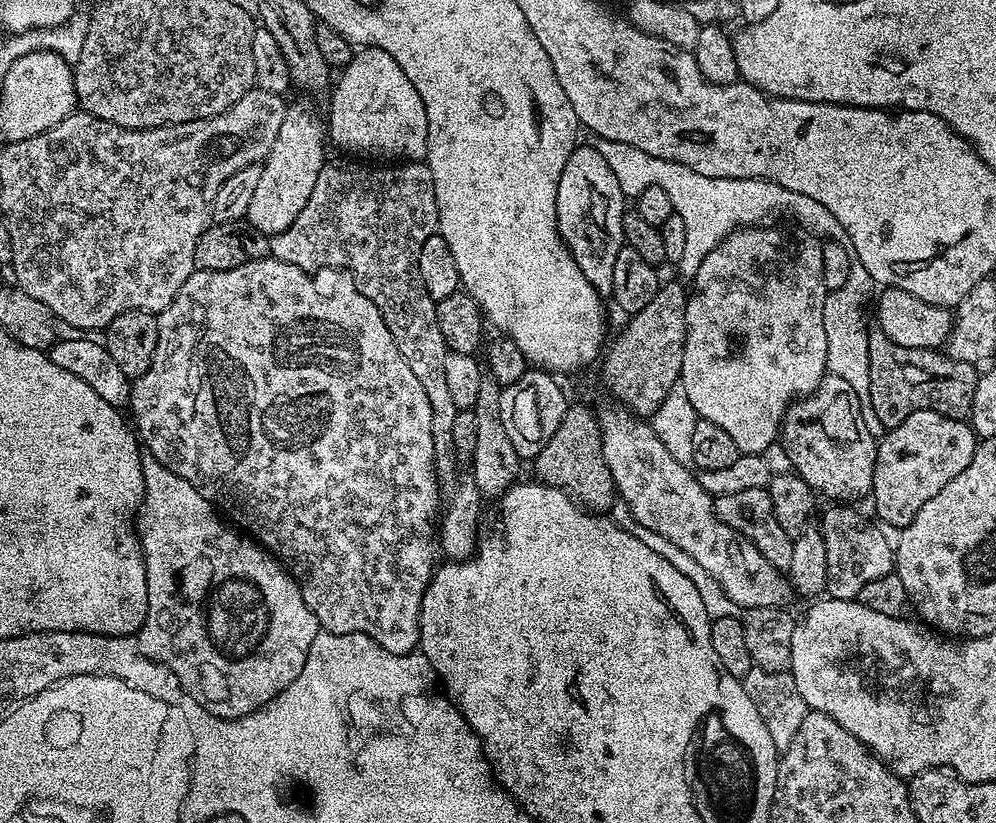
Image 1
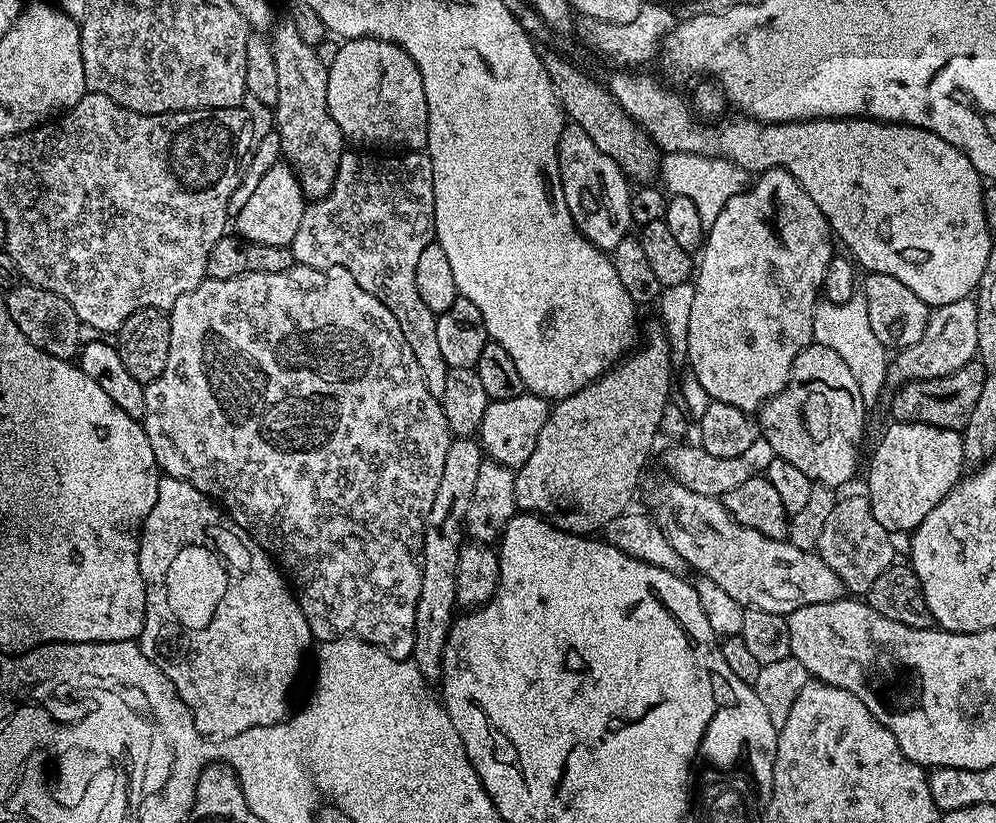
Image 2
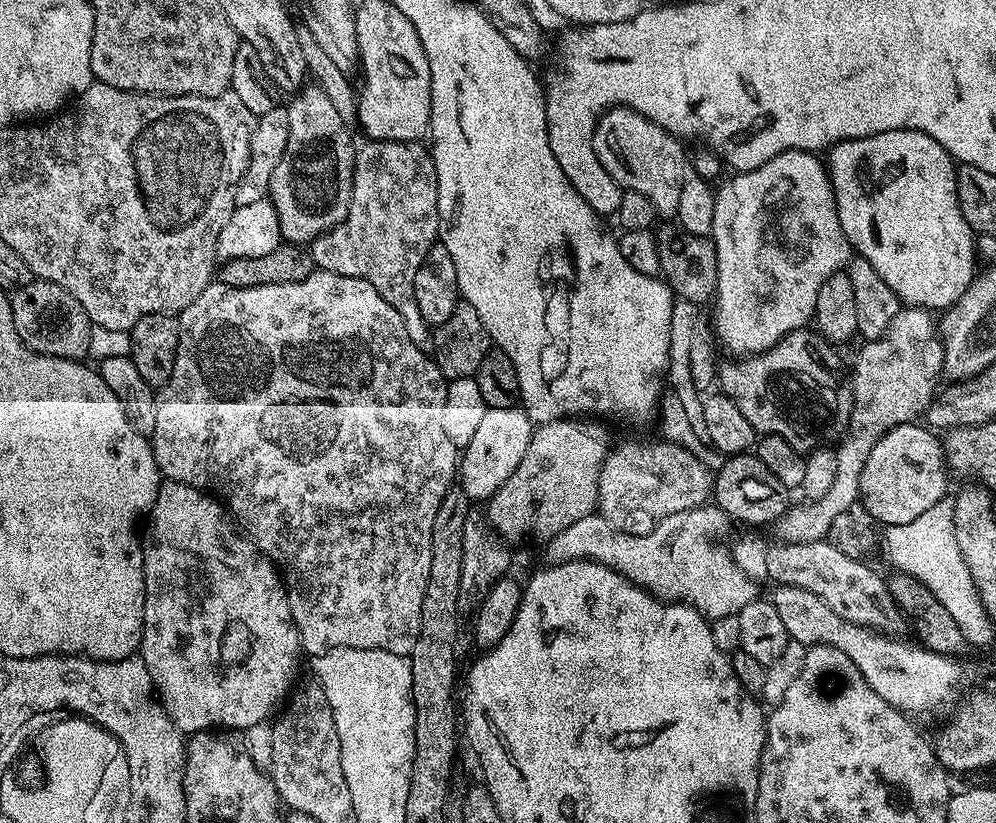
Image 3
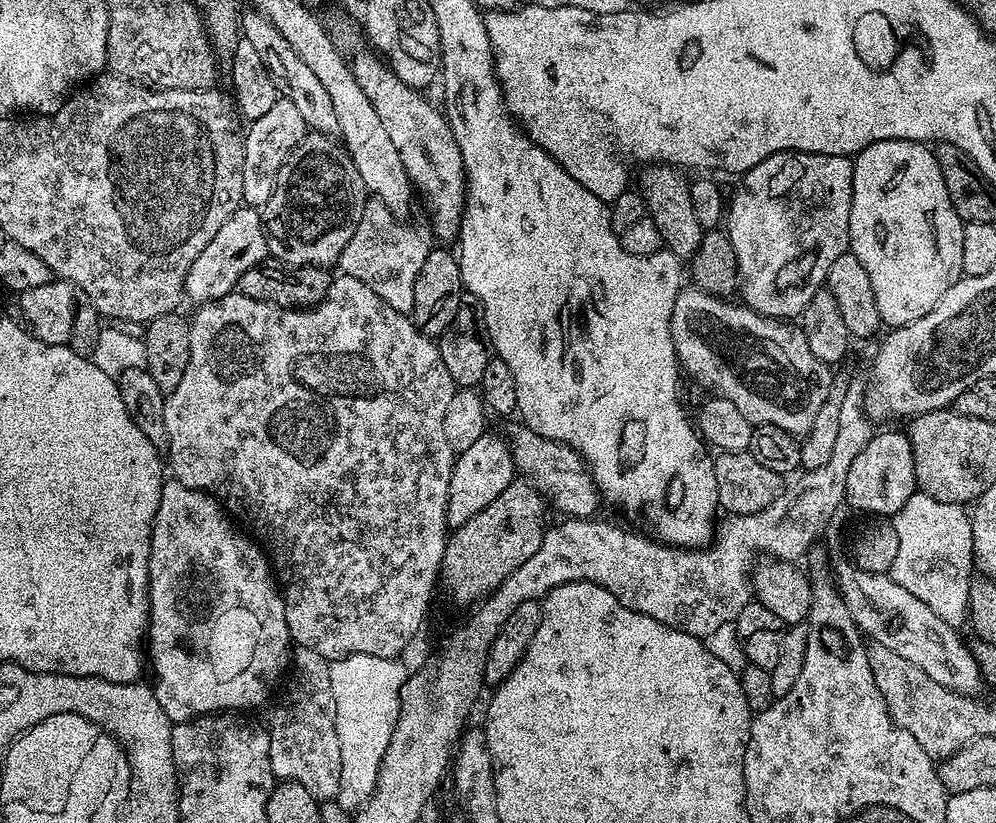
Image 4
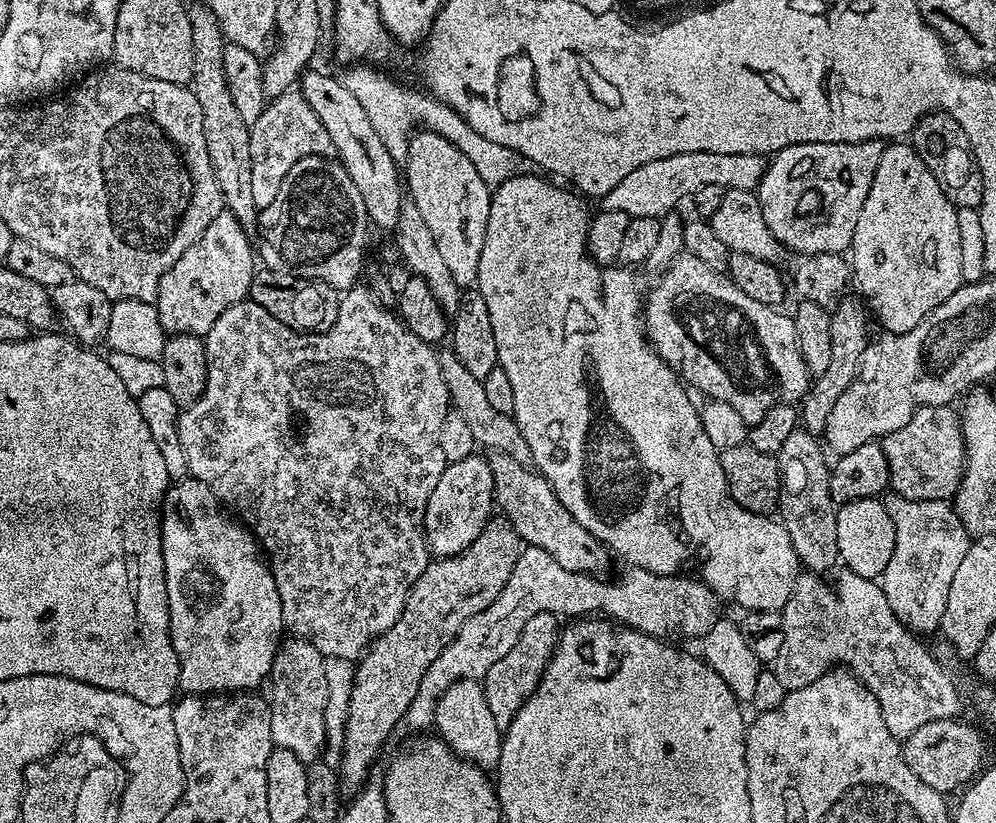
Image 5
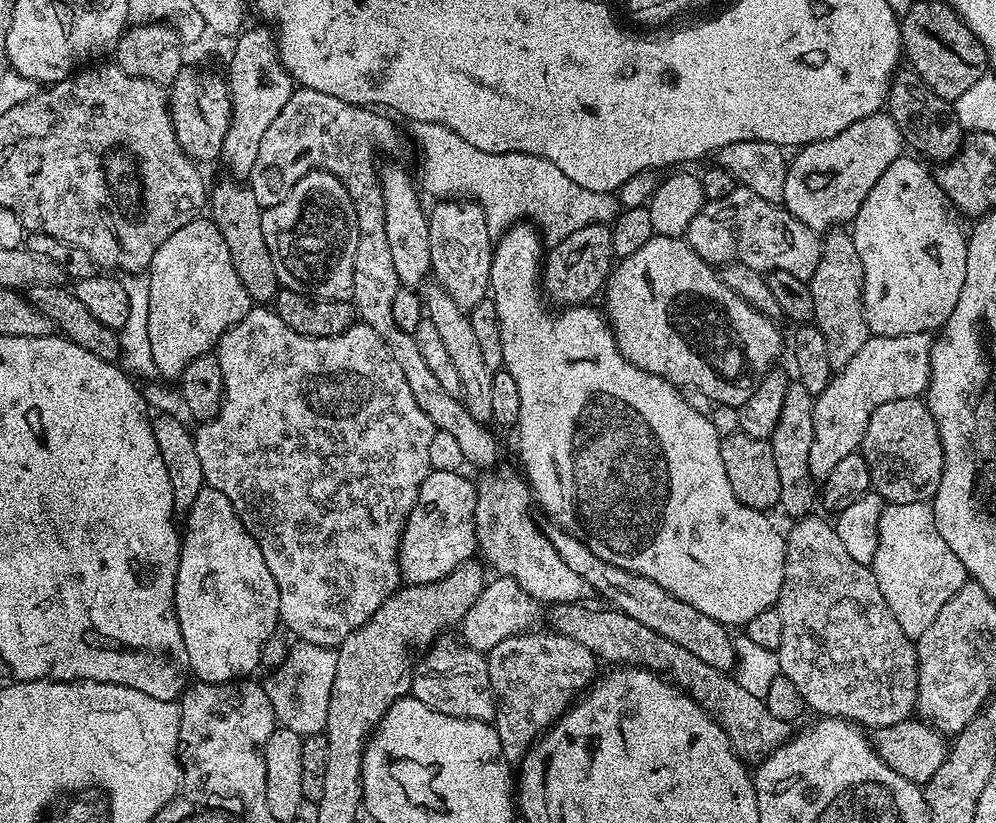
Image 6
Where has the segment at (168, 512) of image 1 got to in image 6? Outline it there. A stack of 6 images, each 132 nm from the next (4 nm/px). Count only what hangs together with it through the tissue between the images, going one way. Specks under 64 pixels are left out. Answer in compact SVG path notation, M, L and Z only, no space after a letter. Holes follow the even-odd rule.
M205 486L194 498L194 506L187 509L188 529L183 529L180 542L180 565L178 566L178 578L176 579L176 617L178 626L182 630L182 642L186 642L186 654L188 655L188 667L191 675L197 681L206 684L226 684L241 678L248 678L253 675L252 671L260 664L260 655L268 644L268 639L275 634L280 624L280 603L278 602L278 586L274 582L274 574L270 574L270 566L266 566L266 558L262 558L262 550L258 542L242 526L234 506L230 506L230 498L222 494L222 490L214 490Z

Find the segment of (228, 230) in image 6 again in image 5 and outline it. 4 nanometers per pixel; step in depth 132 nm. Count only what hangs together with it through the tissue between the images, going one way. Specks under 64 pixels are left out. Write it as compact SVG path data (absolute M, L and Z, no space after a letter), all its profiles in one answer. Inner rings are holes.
M203 2L189 3L187 10L192 27L192 53L194 54L194 70L190 87L198 98L198 106L202 106L202 126L206 134L206 150L214 166L214 178L218 180L218 190L222 190L224 195L225 209L231 212L232 217L245 230L252 230L258 224L258 210L254 206L250 182L250 126L242 122L242 114L226 82L226 70L222 66L222 50L226 41L218 18Z

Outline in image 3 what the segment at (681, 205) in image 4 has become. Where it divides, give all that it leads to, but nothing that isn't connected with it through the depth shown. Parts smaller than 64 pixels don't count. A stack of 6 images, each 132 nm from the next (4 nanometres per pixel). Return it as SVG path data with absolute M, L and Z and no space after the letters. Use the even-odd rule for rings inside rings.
M613 106L596 121L592 149L598 162L614 178L621 189L646 194L657 217L675 217L682 186L690 175L688 156L680 137L667 132L650 118L632 108Z

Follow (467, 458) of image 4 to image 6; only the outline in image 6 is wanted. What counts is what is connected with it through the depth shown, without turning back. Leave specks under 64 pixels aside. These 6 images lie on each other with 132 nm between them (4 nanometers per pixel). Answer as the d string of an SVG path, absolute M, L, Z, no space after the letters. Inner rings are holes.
M431 471L418 490L415 506L400 539L400 574L408 584L438 582L462 562L473 559L476 542L476 484L464 477L463 471Z

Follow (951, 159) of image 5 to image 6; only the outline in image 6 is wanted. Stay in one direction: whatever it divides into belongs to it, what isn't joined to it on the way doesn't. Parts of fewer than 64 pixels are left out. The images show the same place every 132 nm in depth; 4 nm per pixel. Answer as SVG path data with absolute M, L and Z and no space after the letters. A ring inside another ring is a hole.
M904 66L892 77L892 89L888 91L886 111L898 122L898 130L902 130L904 143L915 150L925 161L947 162L957 155L960 145L964 143L965 131L960 127L953 105L949 101L938 98L922 78L911 68Z

